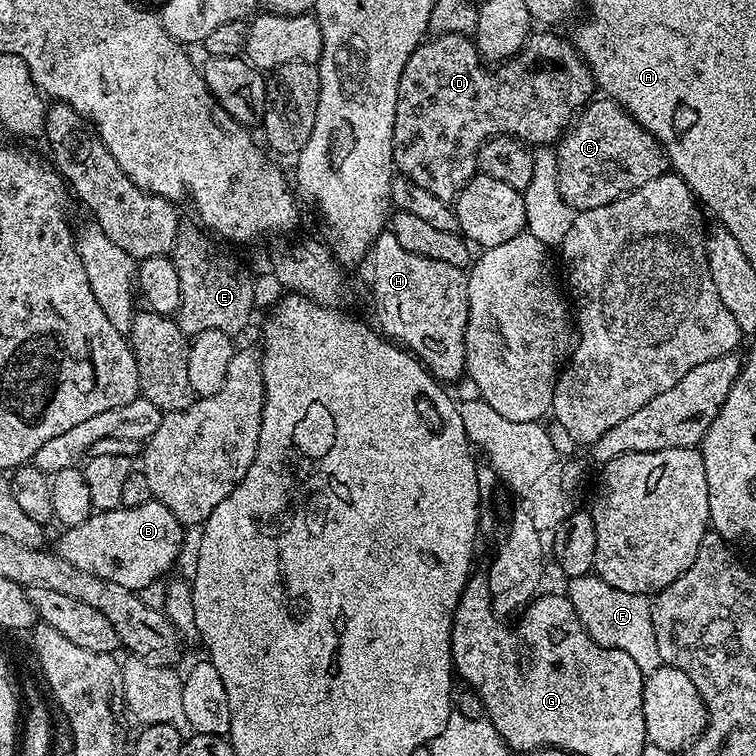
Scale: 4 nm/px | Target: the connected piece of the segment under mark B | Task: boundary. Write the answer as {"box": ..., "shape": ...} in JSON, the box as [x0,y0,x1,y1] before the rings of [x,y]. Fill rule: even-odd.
{"box":[54,498,186,593],"shape":[[[153,498],[133,508],[121,506],[109,512],[93,511],[92,517],[86,522],[73,528],[65,527],[63,531],[54,544],[54,550],[66,558],[70,566],[78,566],[78,570],[86,570],[86,574],[98,574],[98,578],[118,582],[118,586],[126,586],[131,592],[139,593],[142,586],[150,586],[150,582],[161,579],[165,575],[163,572],[175,562],[184,544],[186,528],[166,505]]]}

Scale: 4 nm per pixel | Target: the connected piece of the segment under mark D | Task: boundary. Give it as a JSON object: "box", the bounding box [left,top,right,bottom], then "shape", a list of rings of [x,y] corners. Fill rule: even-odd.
{"box":[392,30,597,202],"shape":[[[552,30],[542,31],[546,32],[533,31],[522,51],[503,61],[497,72],[488,69],[491,67],[482,59],[475,39],[467,35],[436,34],[421,42],[414,54],[410,54],[398,86],[400,97],[392,135],[393,165],[419,188],[434,194],[434,198],[452,202],[477,175],[476,155],[492,136],[515,136],[536,146],[555,145],[584,105],[593,99],[597,87],[575,43],[555,36]]]}

